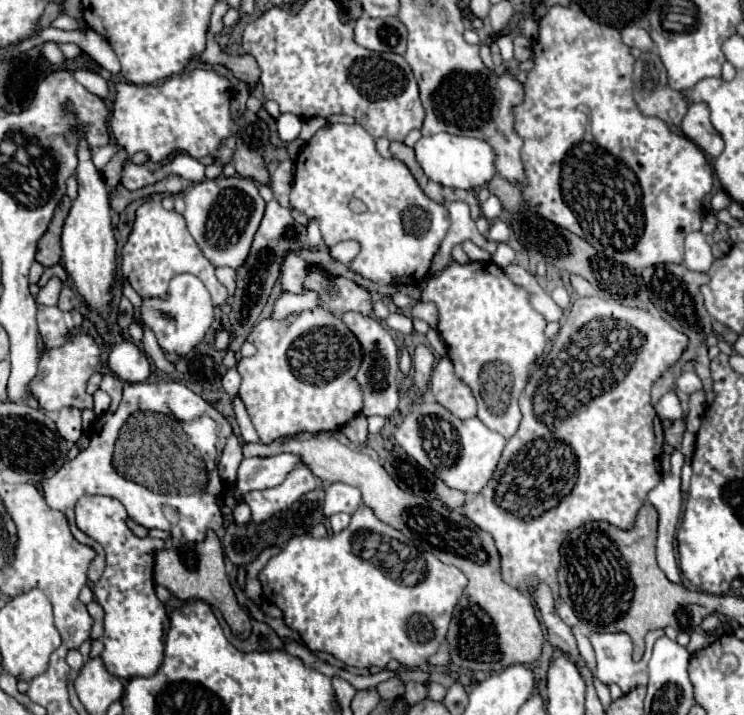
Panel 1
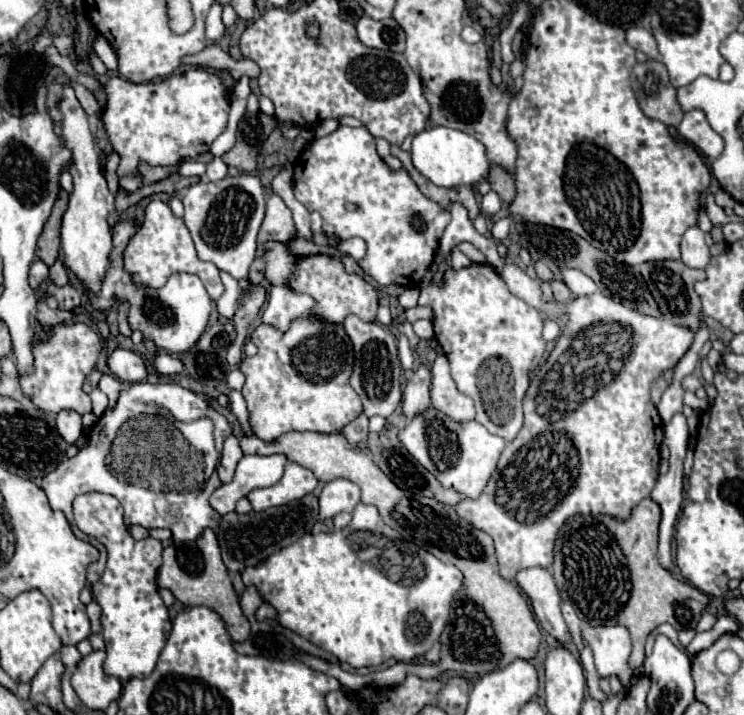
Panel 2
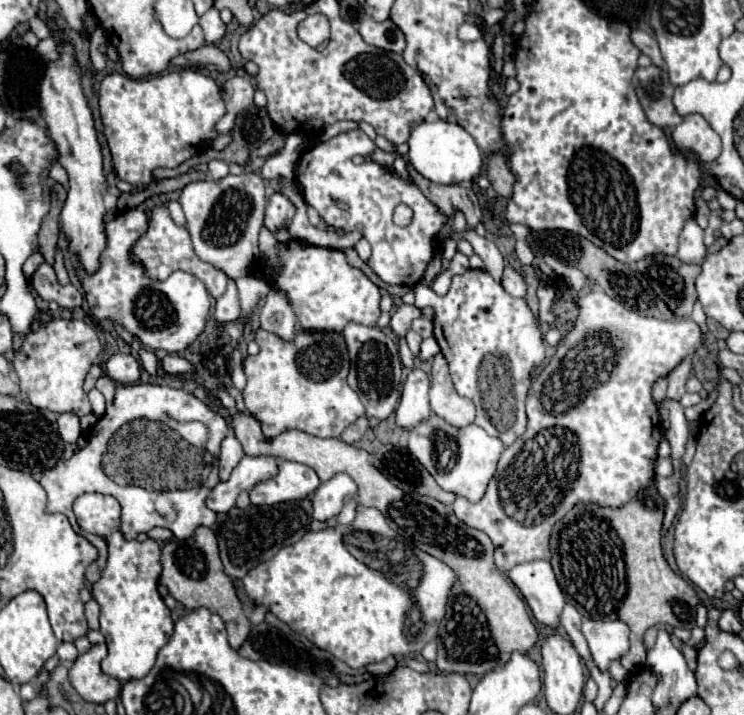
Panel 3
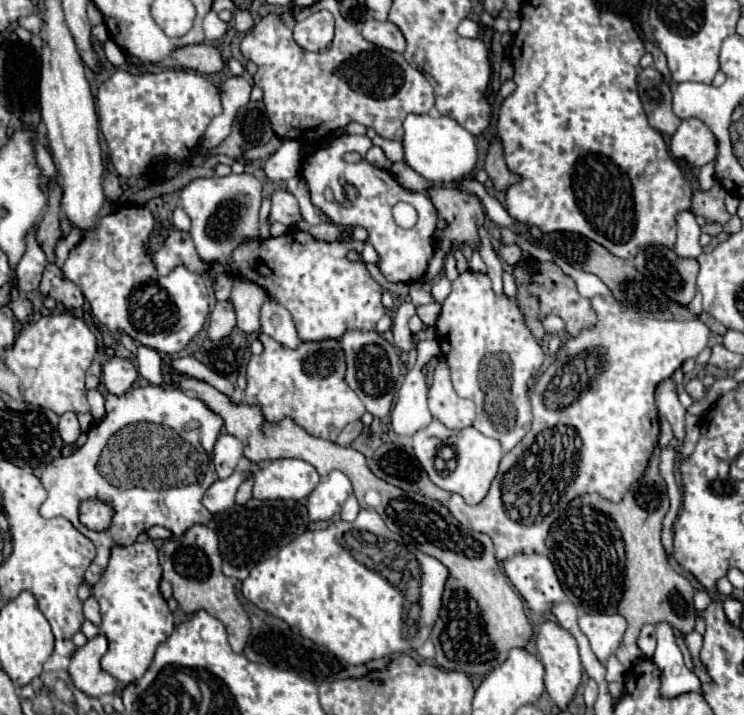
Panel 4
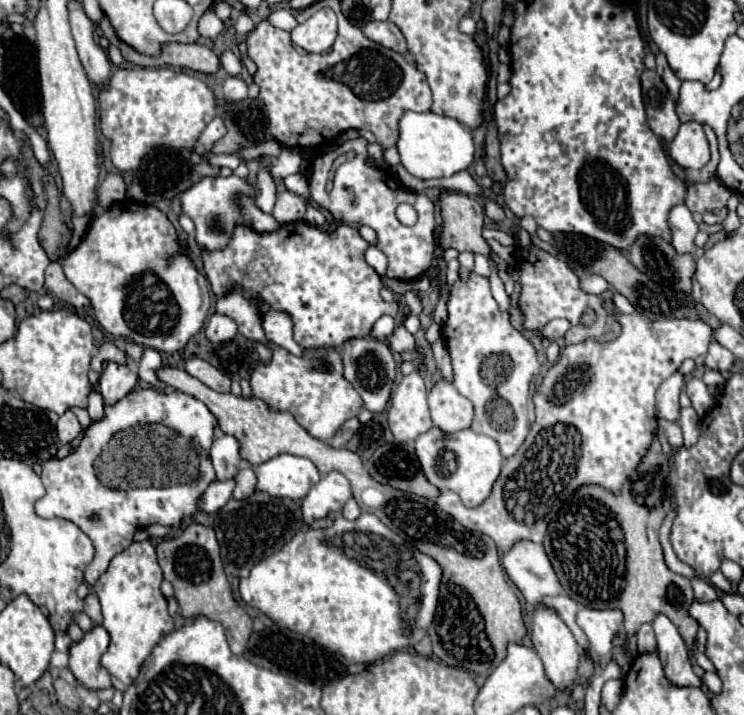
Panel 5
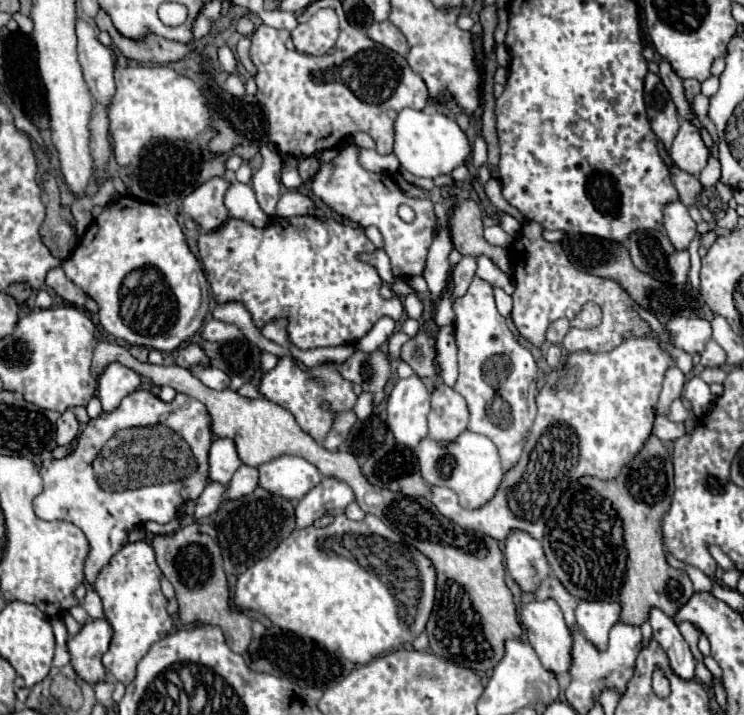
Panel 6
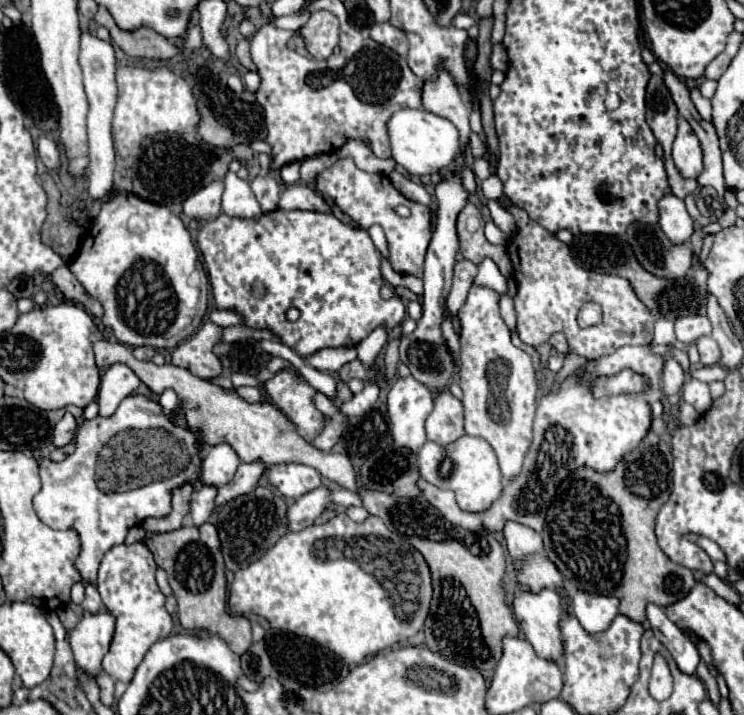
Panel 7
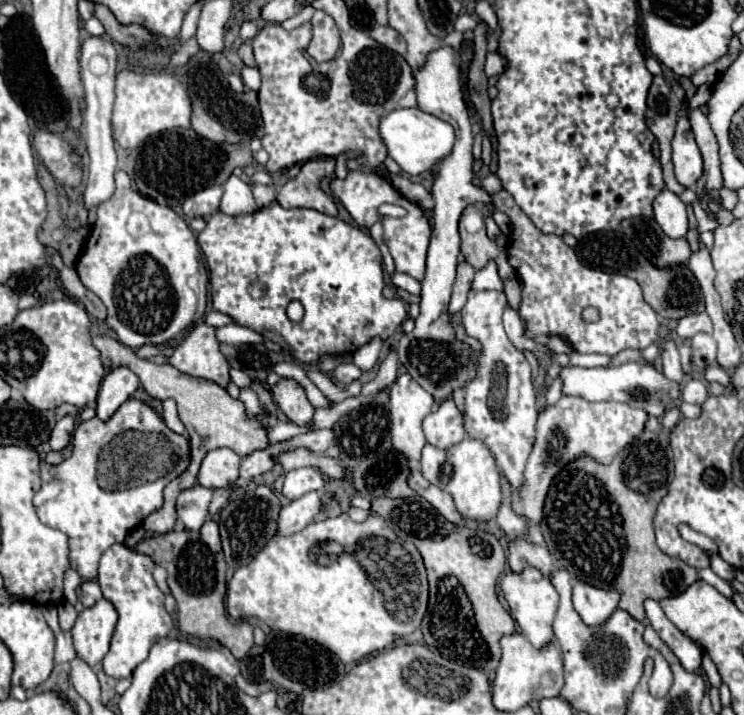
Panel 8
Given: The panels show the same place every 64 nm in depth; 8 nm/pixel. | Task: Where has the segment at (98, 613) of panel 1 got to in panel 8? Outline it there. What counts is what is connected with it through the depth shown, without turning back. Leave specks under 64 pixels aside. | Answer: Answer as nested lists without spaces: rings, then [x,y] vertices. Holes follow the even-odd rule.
[[[96,580],[82,582],[82,604],[84,604],[84,608],[94,606],[100,598],[102,598],[102,592],[100,592],[100,586]]]

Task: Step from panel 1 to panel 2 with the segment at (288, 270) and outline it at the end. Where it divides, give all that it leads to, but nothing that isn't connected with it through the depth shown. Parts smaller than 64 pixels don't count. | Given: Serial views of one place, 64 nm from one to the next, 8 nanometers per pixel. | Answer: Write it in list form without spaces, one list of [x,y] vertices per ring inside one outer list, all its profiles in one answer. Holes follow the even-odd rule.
[[[268,244],[265,246],[266,278],[272,286],[290,286],[292,270],[296,266],[294,254],[286,244]]]

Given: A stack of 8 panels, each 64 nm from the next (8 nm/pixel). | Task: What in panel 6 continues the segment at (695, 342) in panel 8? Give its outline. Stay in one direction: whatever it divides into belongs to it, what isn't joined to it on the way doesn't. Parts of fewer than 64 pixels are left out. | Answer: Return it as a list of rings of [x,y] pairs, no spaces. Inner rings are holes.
[[[710,340],[706,344],[704,354],[702,354],[702,366],[706,366],[706,368],[722,368],[724,364],[726,364],[724,350],[714,340]]]

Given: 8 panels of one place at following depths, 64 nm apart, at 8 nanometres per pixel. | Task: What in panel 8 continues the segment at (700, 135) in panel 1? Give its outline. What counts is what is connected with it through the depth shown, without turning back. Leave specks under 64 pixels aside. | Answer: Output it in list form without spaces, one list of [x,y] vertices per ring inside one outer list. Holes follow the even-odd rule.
[[[678,118],[672,142],[672,162],[678,182],[686,188],[692,188],[696,180],[702,176],[702,156],[696,146],[690,122],[686,118]]]

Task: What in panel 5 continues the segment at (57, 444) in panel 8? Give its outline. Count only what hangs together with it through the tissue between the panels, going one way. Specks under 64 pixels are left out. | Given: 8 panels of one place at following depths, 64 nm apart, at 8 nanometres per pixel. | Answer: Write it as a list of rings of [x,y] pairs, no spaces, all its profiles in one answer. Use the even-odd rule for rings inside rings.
[[[68,410],[68,412],[64,412],[64,414],[60,416],[60,420],[58,420],[56,428],[58,428],[58,438],[60,438],[60,442],[62,442],[62,444],[72,442],[72,440],[82,432],[78,418],[76,418],[76,416],[74,416],[74,412],[70,412],[70,410]]]

